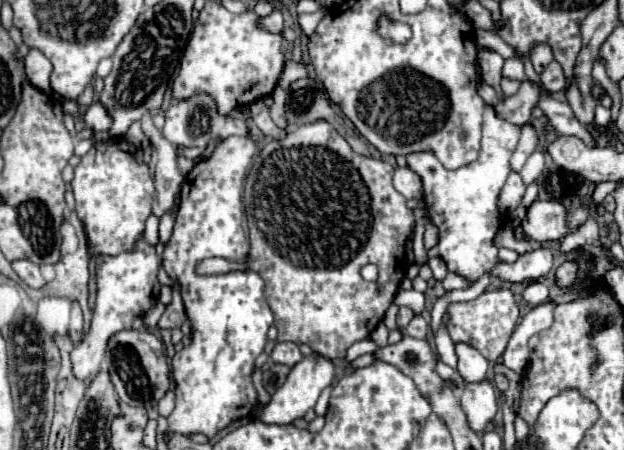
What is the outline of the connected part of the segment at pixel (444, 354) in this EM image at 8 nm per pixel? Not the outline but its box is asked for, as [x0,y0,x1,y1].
[435,314,457,368]

